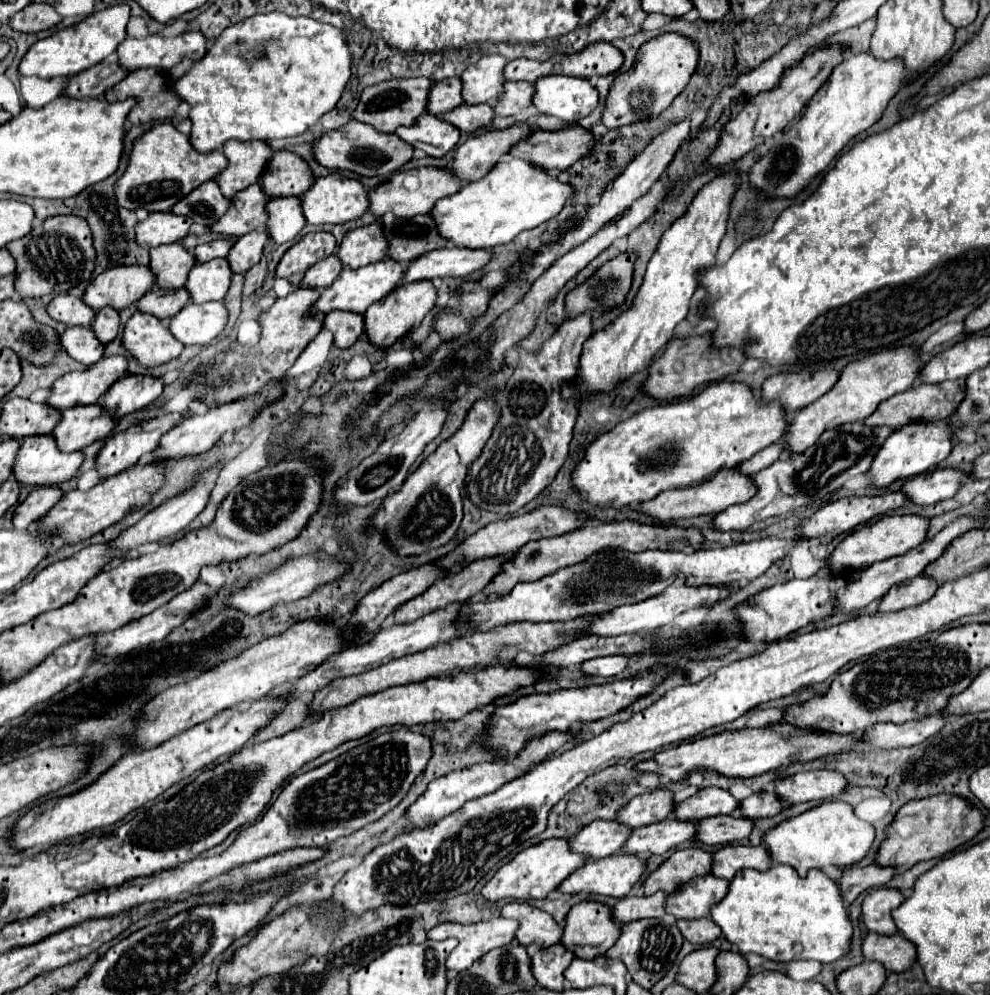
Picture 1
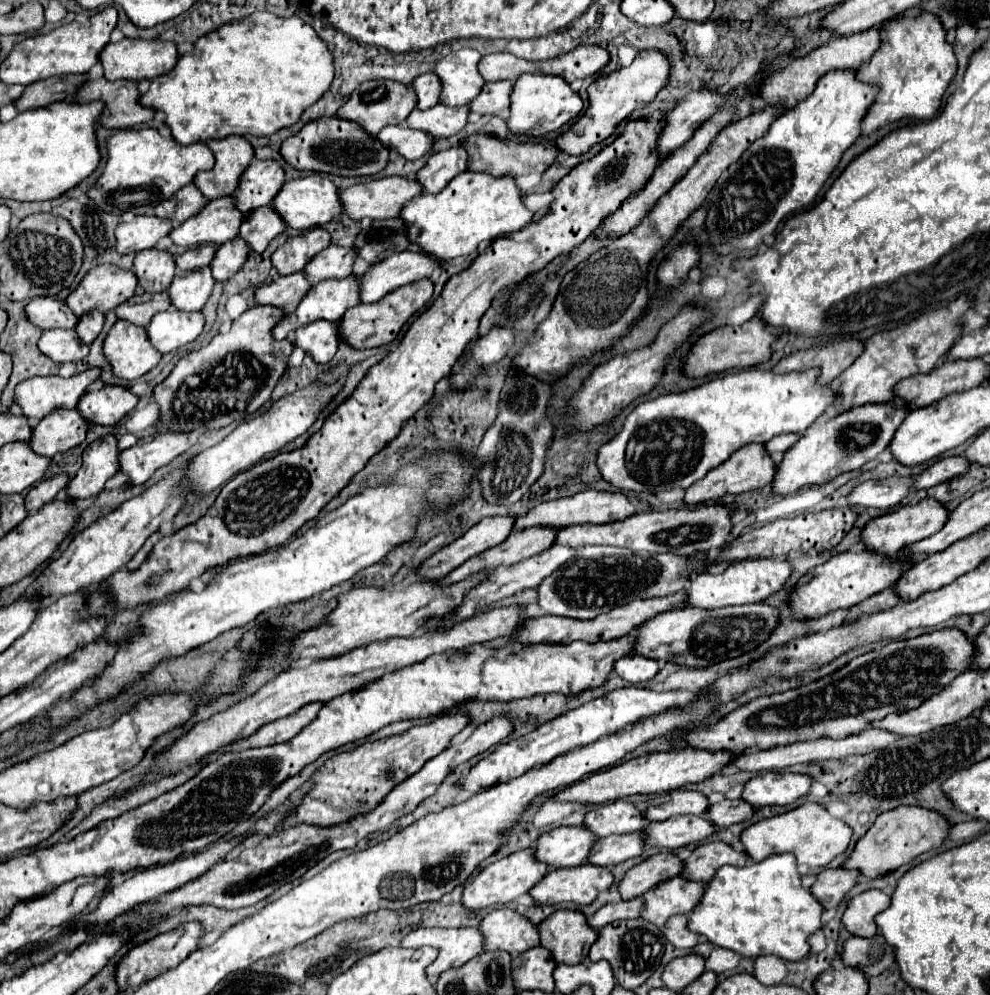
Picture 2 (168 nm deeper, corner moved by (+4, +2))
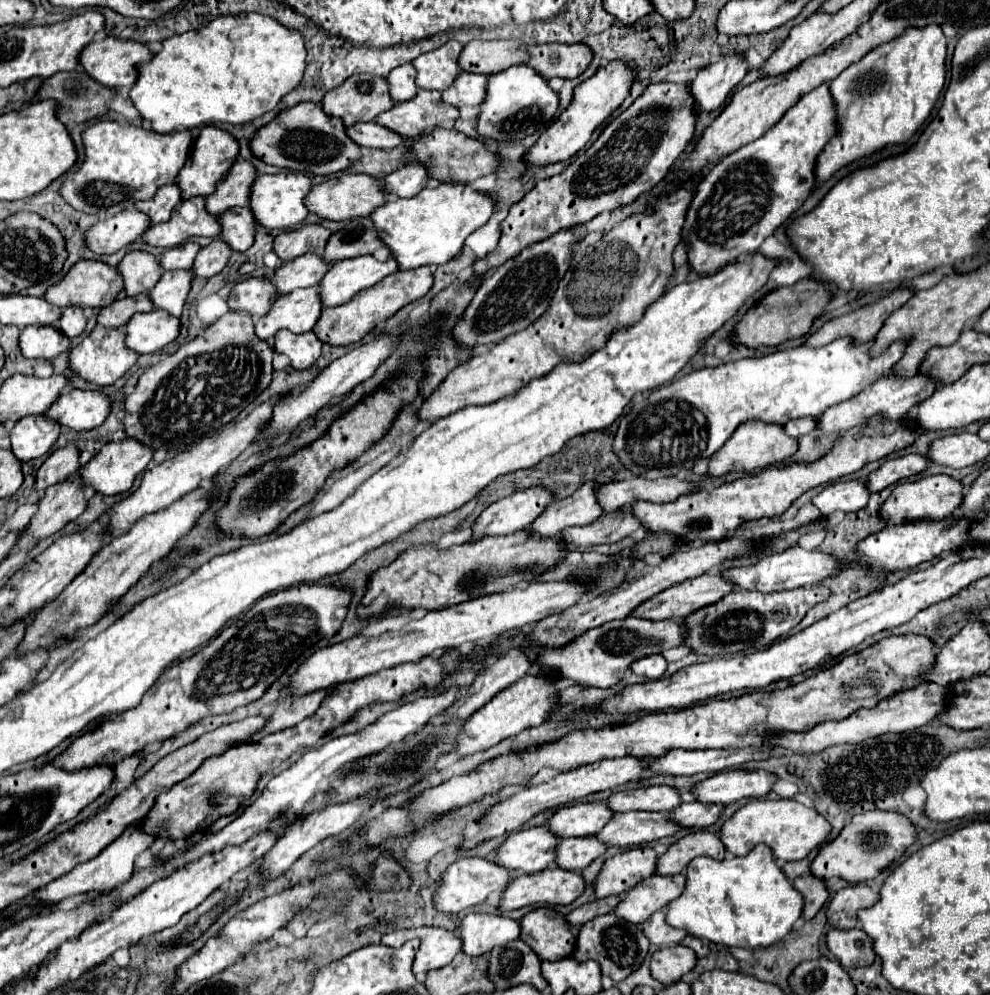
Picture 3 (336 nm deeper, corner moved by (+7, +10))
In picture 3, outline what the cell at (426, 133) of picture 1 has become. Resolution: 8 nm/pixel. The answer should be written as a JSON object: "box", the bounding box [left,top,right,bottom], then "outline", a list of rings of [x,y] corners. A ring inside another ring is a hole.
{"box":[347,123,403,149],"outline":[[[357,123],[347,127],[347,137],[357,143],[359,147],[369,147],[369,149],[393,149],[403,143],[401,137],[395,137],[389,129],[383,129],[381,125],[371,123]]]}

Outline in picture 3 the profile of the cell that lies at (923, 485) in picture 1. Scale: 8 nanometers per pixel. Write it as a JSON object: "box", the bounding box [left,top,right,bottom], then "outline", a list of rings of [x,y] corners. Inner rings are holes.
{"box":[811,481,867,517],"outline":[[[839,481],[833,485],[827,485],[819,495],[811,499],[811,503],[823,513],[823,517],[831,515],[833,511],[859,511],[867,505],[867,489],[861,481]]]}

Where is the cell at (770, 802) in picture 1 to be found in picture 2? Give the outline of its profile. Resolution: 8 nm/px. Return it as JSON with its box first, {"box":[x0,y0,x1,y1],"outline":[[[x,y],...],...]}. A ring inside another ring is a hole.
{"box":[706,799,756,827],"outline":[[[726,799],[720,801],[716,805],[712,805],[706,815],[712,823],[716,823],[716,827],[730,827],[734,823],[742,823],[752,819],[756,813],[756,807],[752,807],[748,801],[744,799]]]}

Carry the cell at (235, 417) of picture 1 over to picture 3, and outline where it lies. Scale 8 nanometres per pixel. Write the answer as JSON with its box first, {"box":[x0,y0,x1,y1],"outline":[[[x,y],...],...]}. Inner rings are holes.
{"box":[79,439,153,495],"outline":[[[123,439],[123,441],[117,441],[117,443],[113,443],[113,441],[111,443],[105,443],[101,447],[101,451],[95,457],[91,457],[91,461],[87,465],[83,465],[79,469],[81,483],[85,487],[91,487],[97,493],[103,493],[103,495],[127,493],[133,487],[133,479],[141,471],[145,471],[145,467],[151,461],[151,457],[153,457],[153,451],[143,449],[143,445],[139,445],[139,441]]]}

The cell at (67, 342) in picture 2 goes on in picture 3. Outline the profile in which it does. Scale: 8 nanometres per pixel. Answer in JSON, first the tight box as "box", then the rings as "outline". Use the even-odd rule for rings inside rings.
{"box":[19,325,69,359],"outline":[[[31,325],[19,335],[19,349],[27,359],[53,359],[69,349],[69,339],[55,327]]]}

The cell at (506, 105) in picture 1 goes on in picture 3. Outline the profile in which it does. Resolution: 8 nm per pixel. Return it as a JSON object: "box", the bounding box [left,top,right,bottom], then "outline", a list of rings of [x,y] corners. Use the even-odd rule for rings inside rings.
{"box":[441,71,487,107],"outline":[[[461,71],[455,83],[441,91],[441,99],[453,107],[463,107],[463,105],[479,105],[483,101],[483,93],[487,87],[487,77],[485,75],[473,75],[467,71]]]}

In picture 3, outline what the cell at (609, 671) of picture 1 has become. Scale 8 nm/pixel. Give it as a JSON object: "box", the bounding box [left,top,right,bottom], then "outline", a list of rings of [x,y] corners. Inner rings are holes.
{"box":[631,655,667,681],"outline":[[[651,655],[651,657],[643,657],[643,661],[635,661],[635,665],[631,665],[631,671],[635,675],[647,677],[651,681],[657,681],[665,675],[667,671],[667,661],[663,655]]]}

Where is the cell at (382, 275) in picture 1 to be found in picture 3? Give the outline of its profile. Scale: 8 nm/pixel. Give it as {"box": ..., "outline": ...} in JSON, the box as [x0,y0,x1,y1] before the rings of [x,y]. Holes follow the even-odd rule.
{"box":[255,287,321,341],"outline":[[[315,287],[295,289],[273,301],[269,313],[265,313],[255,323],[255,335],[259,339],[269,341],[275,337],[279,329],[289,329],[293,333],[307,333],[313,329],[315,321],[319,319],[319,313],[321,305]]]}

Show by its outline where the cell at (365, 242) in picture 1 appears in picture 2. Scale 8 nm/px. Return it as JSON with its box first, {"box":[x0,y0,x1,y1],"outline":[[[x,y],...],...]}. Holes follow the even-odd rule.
{"box":[306,245,358,285],"outline":[[[330,245],[322,253],[318,253],[308,265],[306,265],[306,275],[312,285],[316,285],[322,279],[342,279],[350,275],[350,269],[354,265],[358,251],[354,245],[350,247],[340,247],[340,245]]]}

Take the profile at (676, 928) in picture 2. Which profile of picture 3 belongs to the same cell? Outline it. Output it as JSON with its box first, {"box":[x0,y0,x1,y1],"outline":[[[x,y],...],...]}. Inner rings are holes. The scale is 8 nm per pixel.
{"box":[643,911,687,945],"outline":[[[663,911],[653,913],[645,923],[643,923],[643,933],[653,945],[677,945],[683,941],[687,933],[683,929],[671,929],[663,921]]]}

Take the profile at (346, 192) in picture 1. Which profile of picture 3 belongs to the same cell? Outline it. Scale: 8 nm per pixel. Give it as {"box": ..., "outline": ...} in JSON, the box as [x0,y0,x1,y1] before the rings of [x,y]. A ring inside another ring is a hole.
{"box":[249,171,311,229],"outline":[[[285,171],[275,175],[257,175],[249,195],[249,207],[255,223],[267,229],[291,229],[293,225],[299,225],[307,215],[303,197],[309,193],[309,189],[311,189],[311,181],[303,173]]]}

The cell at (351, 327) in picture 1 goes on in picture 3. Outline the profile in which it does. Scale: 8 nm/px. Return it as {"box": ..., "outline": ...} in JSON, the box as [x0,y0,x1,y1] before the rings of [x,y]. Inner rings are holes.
{"box":[271,329,323,371],"outline":[[[283,329],[273,337],[271,347],[275,353],[287,355],[291,361],[291,367],[295,371],[303,371],[303,369],[309,369],[317,361],[323,345],[315,337],[313,331],[303,333],[303,335],[295,335],[295,333]]]}

